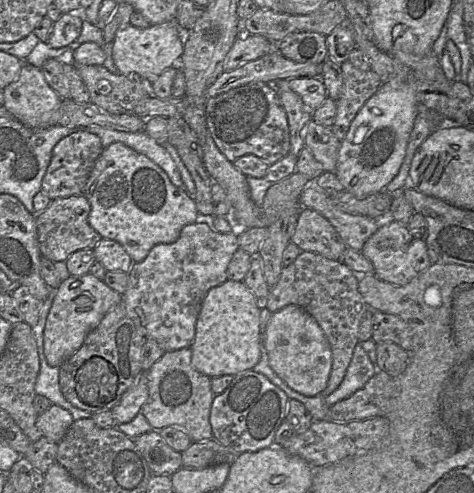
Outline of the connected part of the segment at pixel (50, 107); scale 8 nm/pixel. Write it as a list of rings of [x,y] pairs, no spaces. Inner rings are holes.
[[[25,62],[19,77],[5,87],[4,104],[10,115],[31,129],[57,123],[62,98],[45,80],[42,70]]]

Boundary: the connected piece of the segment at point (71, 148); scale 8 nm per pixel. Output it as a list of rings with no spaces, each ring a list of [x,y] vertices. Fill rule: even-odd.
[[[78,129],[62,138],[53,148],[50,164],[42,180],[42,192],[51,200],[83,195],[90,174],[103,149],[99,136],[85,129]]]

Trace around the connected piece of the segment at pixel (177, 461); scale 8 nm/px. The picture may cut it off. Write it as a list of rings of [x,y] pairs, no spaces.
[[[151,430],[134,440],[152,475],[171,476],[183,467],[182,453],[172,449],[157,431]]]

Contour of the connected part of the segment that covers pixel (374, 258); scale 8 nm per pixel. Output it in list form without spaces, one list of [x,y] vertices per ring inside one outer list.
[[[394,220],[382,221],[377,231],[365,242],[361,253],[371,261],[374,275],[387,283],[403,286],[432,265],[424,239],[411,235],[405,225]]]

